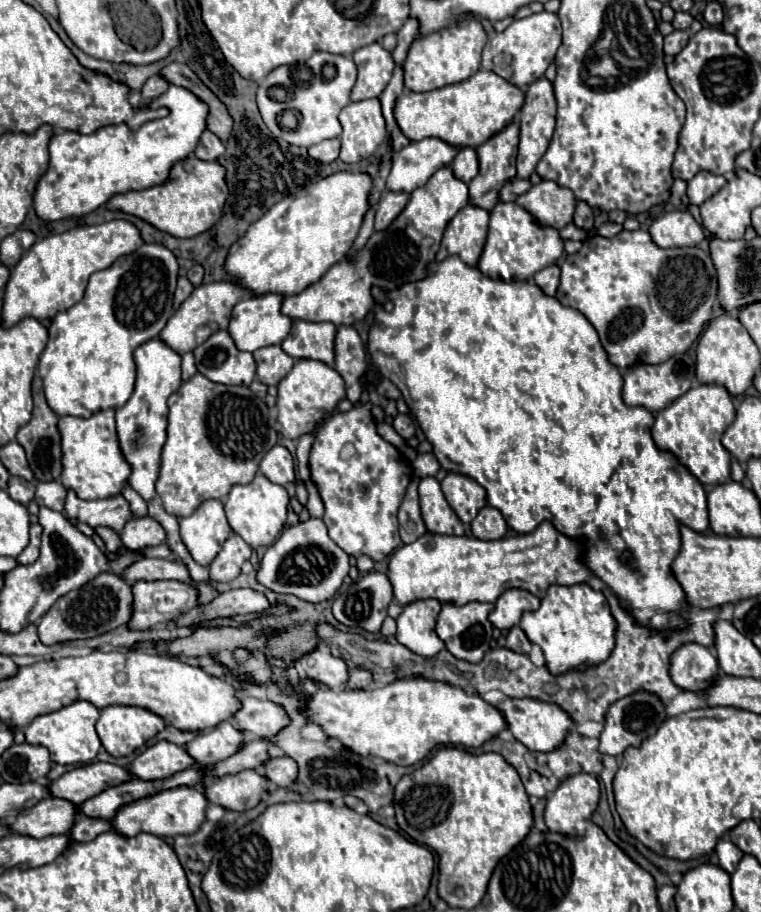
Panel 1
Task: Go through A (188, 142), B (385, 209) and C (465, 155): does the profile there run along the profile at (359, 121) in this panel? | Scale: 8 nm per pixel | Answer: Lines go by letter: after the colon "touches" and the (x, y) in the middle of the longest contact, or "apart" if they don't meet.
A: apart
B: apart
C: apart

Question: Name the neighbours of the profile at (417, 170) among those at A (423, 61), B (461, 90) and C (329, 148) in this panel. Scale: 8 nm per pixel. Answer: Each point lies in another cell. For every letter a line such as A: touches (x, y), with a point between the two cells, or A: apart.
A: apart
B: touches (437, 138)
C: apart

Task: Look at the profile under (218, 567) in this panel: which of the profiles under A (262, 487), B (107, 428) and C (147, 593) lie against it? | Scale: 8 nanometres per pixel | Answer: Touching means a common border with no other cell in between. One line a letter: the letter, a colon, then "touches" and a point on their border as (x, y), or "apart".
A: touches (243, 539)
B: apart
C: apart

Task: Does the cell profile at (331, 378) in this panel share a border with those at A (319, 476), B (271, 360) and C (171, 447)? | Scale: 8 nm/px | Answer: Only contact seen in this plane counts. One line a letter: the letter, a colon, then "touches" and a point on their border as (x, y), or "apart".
A: touches (326, 420)
B: touches (286, 374)
C: touches (277, 426)

